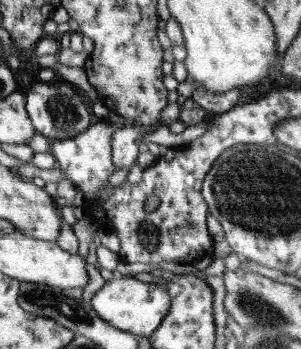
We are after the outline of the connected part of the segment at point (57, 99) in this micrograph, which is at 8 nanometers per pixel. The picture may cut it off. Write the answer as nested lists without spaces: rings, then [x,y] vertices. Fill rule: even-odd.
[[[64,80],[59,83],[35,81],[26,94],[26,110],[36,133],[51,142],[67,140],[83,133],[91,126],[93,118],[85,105],[85,97],[81,97],[73,87],[65,85]]]

